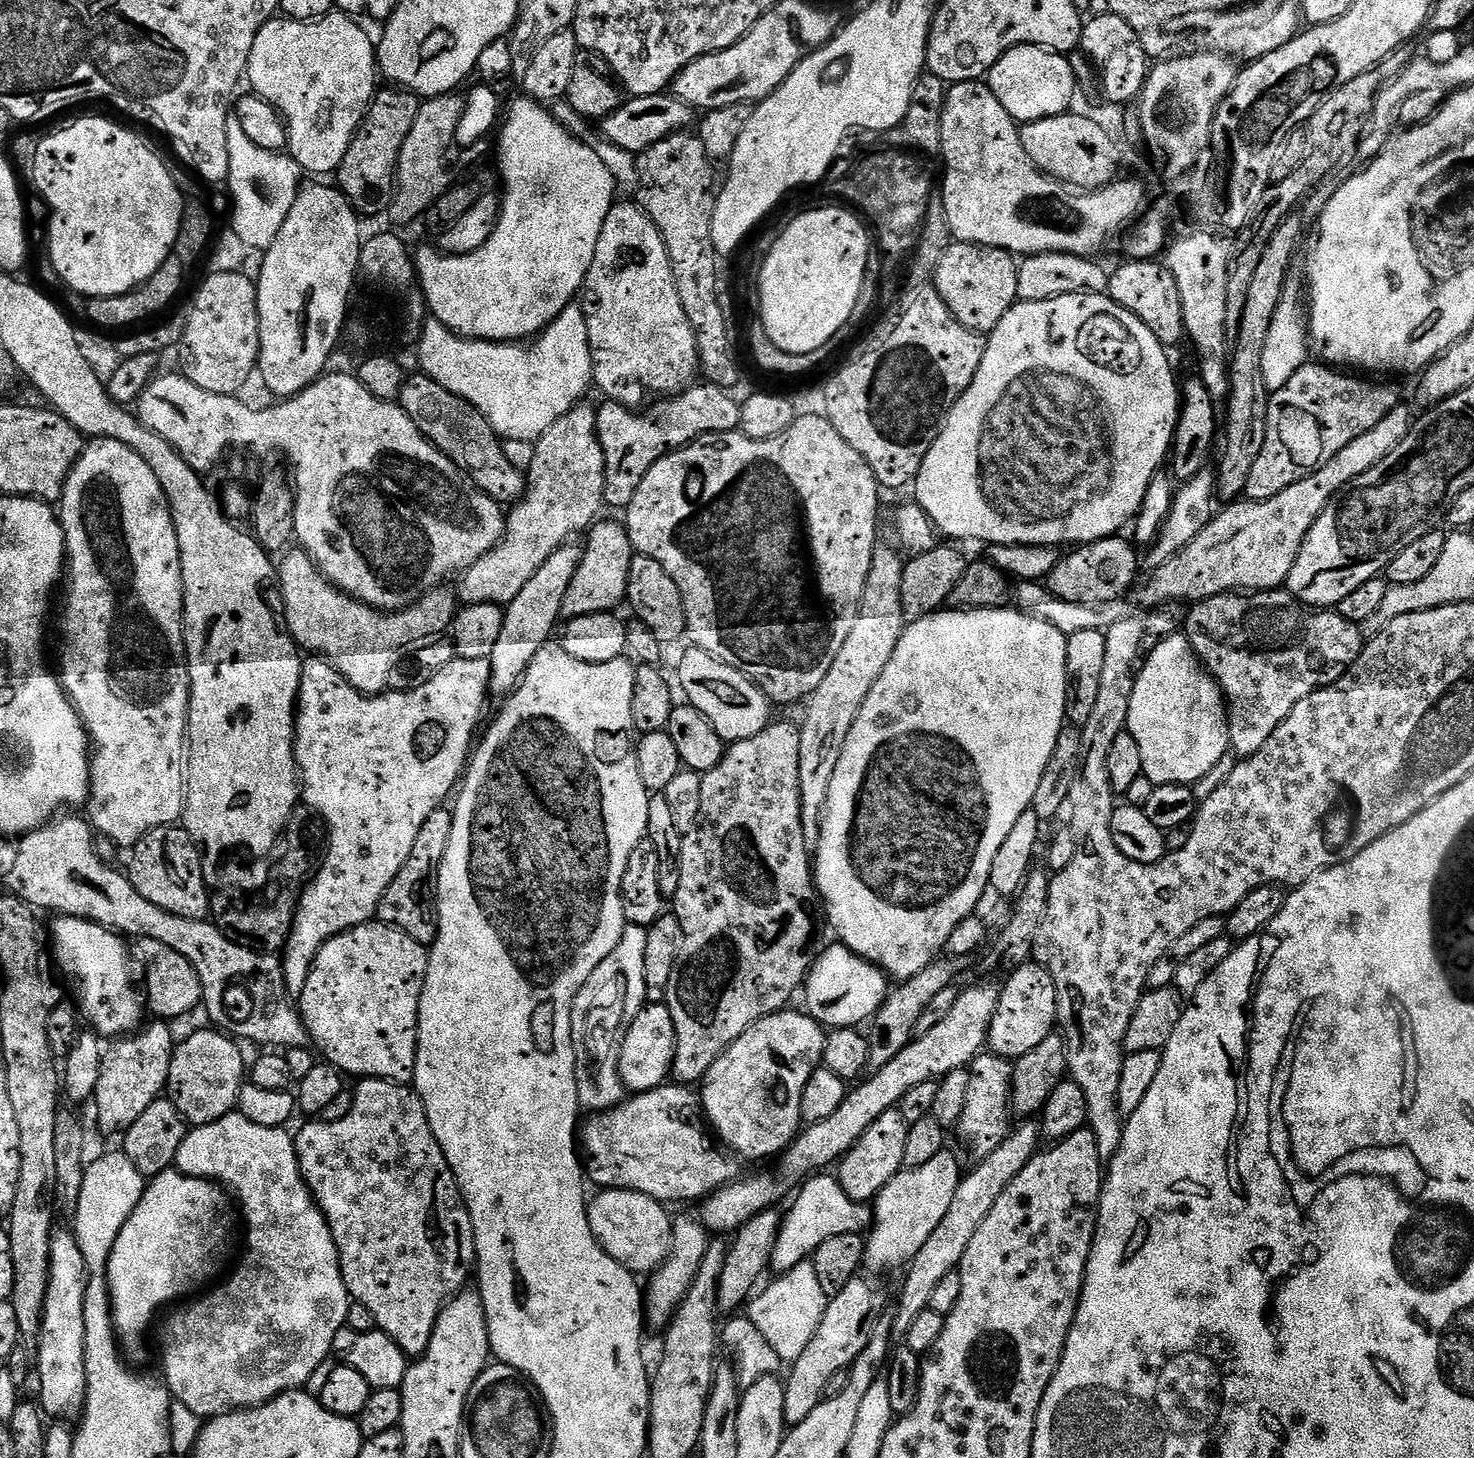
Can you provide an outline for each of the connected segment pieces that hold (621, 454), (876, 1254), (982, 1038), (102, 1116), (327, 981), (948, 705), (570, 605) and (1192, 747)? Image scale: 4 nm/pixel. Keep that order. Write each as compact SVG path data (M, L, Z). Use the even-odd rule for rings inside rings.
M701 382L697 388L689 386L665 400L668 401L658 405L653 412L648 412L645 416L636 416L640 414L624 404L615 402L604 402L604 405L596 408L596 433L604 455L604 502L609 509L611 507L628 509L638 485L642 483L642 478L646 478L646 473L650 470L650 466L654 466L654 462L669 456L671 452L677 452L679 448L687 448L700 436L711 432L734 432L740 427L740 405L730 398L725 389L716 384Z
M951 1150L939 1152L935 1158L930 1158L926 1166L917 1168L904 1168L876 1195L874 1201L874 1223L866 1236L864 1245L864 1262L876 1272L888 1272L891 1268L903 1269L922 1250L922 1245L934 1234L938 1222L946 1218L946 1210L950 1210L950 1202L954 1199L954 1190L958 1190L962 1179L960 1164Z
M976 984L965 992L961 991L954 1002L954 1010L950 1010L950 1014L946 1014L946 1018L942 1018L942 1022L938 1022L938 1026L934 1026L930 1034L912 1039L906 1050L898 1054L898 1058L893 1058L892 1061L886 1062L886 1066L877 1069L870 1080L863 1079L853 1092L851 1089L845 1095L842 1106L834 1110L830 1118L817 1124L807 1125L797 1135L779 1161L780 1173L777 1176L758 1176L750 1180L737 1179L711 1193L703 1201L705 1204L702 1219L705 1228L712 1234L735 1233L758 1214L776 1206L788 1191L791 1193L792 1183L795 1180L807 1181L813 1174L831 1169L828 1167L832 1163L833 1167L843 1160L848 1155L848 1151L860 1141L862 1134L866 1134L866 1130L870 1130L870 1126L874 1126L874 1122L878 1122L882 1114L893 1111L899 1105L901 1098L910 1090L914 1090L914 1086L927 1080L939 1081L954 1070L968 1068L972 1059L979 1056L987 1045L988 1031L996 1013L999 997L1000 988L992 984Z
M152 1022L145 1032L137 1036L129 1035L124 1038L129 1040L121 1039L116 1042L121 1044L105 1051L102 1074L98 1074L94 1105L96 1120L106 1135L119 1137L127 1132L130 1126L134 1126L134 1122L138 1122L138 1117L146 1110L146 1106L150 1106L150 1102L165 1095L174 1047L172 1032L168 1028L171 1027L167 1023Z
M379 922L359 924L327 940L322 950L318 950L306 978L306 986L298 997L300 1018L315 1051L349 1077L392 1080L396 1084L411 1085L416 1078L420 999L426 982L428 953L429 949L414 942L410 934Z
M1012 606L932 612L905 627L898 646L894 646L894 658L886 662L882 678L878 678L878 682L874 682L874 690L866 694L866 702L862 702L862 710L858 710L854 726L850 726L846 746L842 746L842 758L838 758L834 778L830 778L830 794L820 827L820 842L814 849L814 883L822 908L828 911L828 920L840 935L837 936L839 943L875 964L889 977L897 976L895 979L903 982L926 970L943 953L940 951L951 941L959 924L977 911L984 891L989 891L990 866L994 866L998 849L1002 847L1002 842L1006 842L1006 834L1010 834L1014 822L1031 809L1046 762L1050 762L1050 754L1054 754L1054 742L1058 742L1058 734L1066 724L1067 641L1068 637L1050 626L1050 622L1042 622Z
M603 520L592 525L587 533L588 541L582 544L580 565L578 570L574 570L574 578L570 578L570 587L562 600L560 614L563 621L586 614L615 611L615 607L627 599L630 562L634 555L628 529L623 523Z
M1177 634L1168 636L1161 639L1155 646L1157 648L1149 656L1147 653L1146 659L1139 665L1136 673L1136 685L1134 686L1134 694L1130 698L1130 714L1128 715L1128 726L1126 730L1132 735L1134 742L1138 742L1138 750L1142 754L1143 776L1150 778L1152 784L1186 784L1191 786L1199 783L1202 776L1215 766L1218 758L1229 755L1228 706L1224 698L1224 691L1221 690L1219 682L1201 664L1200 659L1196 656L1196 651L1192 649L1192 643L1188 641L1187 635Z

